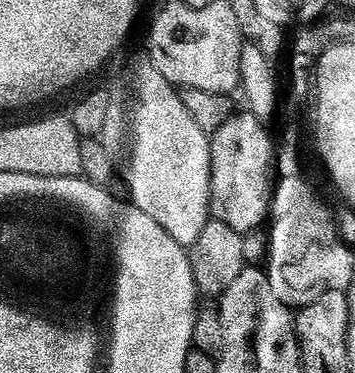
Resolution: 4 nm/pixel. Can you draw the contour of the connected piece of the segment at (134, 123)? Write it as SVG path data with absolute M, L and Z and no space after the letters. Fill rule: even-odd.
M137 62L124 87L111 92L102 140L112 156L119 178L128 186L127 198L133 205L158 221L174 241L185 245L193 243L198 233L202 233L202 225L206 225L210 218L210 135L194 125L194 117L186 113L174 84L163 80L152 67Z

